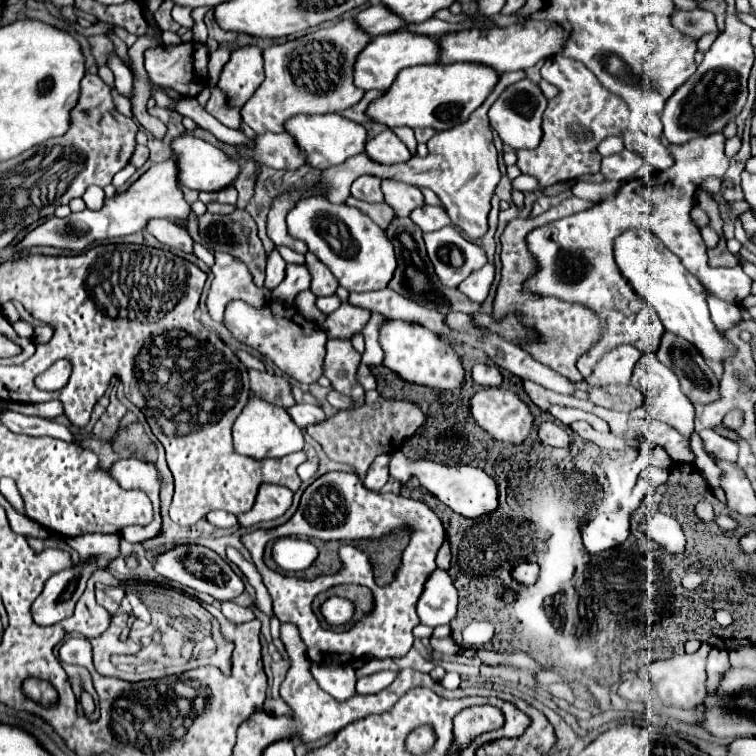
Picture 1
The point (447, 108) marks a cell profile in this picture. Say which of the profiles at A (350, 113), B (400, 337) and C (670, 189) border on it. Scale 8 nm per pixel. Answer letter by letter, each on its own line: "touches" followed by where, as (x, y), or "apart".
A: touches (369, 103)
B: apart
C: apart

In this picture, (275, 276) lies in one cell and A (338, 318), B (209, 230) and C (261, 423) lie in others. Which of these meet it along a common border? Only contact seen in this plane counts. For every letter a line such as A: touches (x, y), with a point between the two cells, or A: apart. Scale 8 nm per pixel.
A: apart
B: touches (265, 271)
C: apart

